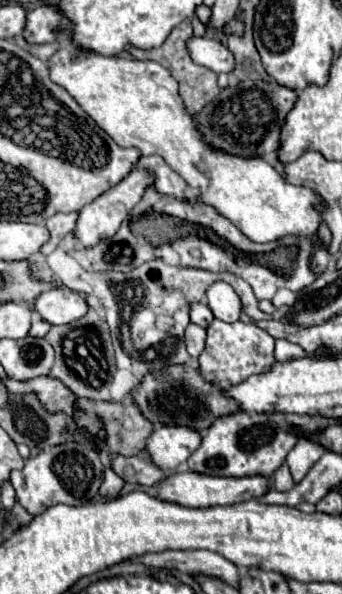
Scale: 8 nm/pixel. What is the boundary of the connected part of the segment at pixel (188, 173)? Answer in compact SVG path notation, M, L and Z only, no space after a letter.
M68 42L60 50L56 50L48 64L50 78L68 90L68 94L80 104L80 108L118 144L118 146L134 146L144 156L160 154L190 186L200 190L200 200L214 206L222 216L226 216L234 226L238 226L248 238L254 242L270 242L288 234L312 236L320 224L318 202L320 198L300 186L292 186L284 182L284 178L262 158L244 160L232 158L230 154L216 154L212 148L204 146L200 132L196 130L196 122L184 110L182 98L178 94L178 82L172 74L150 60L134 60L120 56L102 56L92 50L82 50L74 42Z

